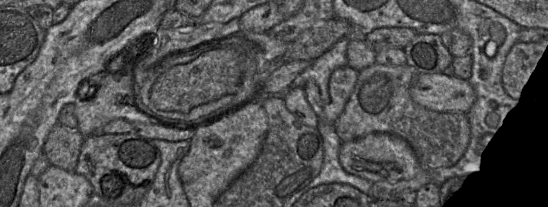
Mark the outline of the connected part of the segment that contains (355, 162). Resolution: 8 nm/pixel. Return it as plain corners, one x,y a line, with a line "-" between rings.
371,133
343,142
339,150
339,161
347,173
372,183
409,180
423,168
412,146
402,137
390,133

